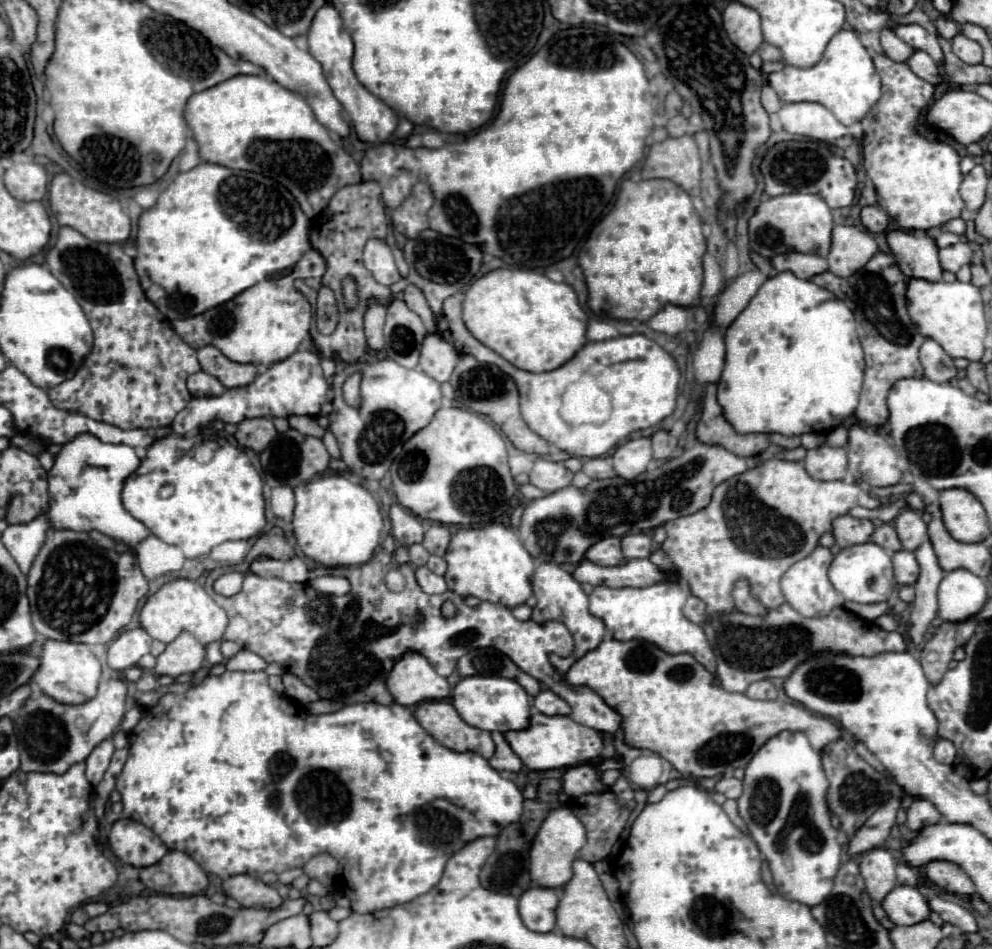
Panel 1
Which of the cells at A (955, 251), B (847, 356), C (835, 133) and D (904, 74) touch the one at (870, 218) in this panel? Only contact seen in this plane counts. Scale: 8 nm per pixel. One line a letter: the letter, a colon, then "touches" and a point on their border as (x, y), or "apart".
A: apart
B: apart
C: apart
D: touches (886, 211)

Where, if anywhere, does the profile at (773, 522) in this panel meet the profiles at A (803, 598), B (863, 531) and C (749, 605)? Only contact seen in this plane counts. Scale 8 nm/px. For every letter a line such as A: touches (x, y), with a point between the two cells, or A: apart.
A: touches (787, 569)
B: touches (835, 517)
C: touches (750, 594)

